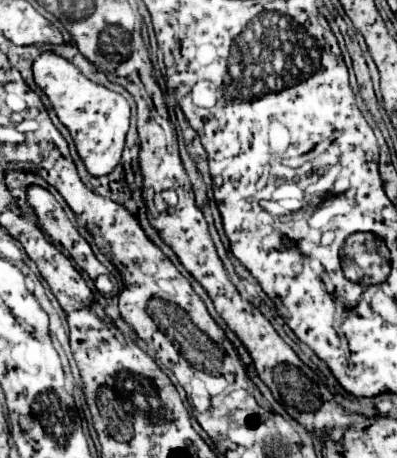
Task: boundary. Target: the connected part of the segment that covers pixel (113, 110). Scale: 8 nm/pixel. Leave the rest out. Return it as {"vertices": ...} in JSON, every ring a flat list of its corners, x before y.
{"vertices":[[46,51,34,61,34,81,48,95,58,119,68,127,78,155,84,161,90,175,102,177,114,171,120,163,124,149,124,137,130,127,130,105,128,101,104,85,86,79,70,61]]}

